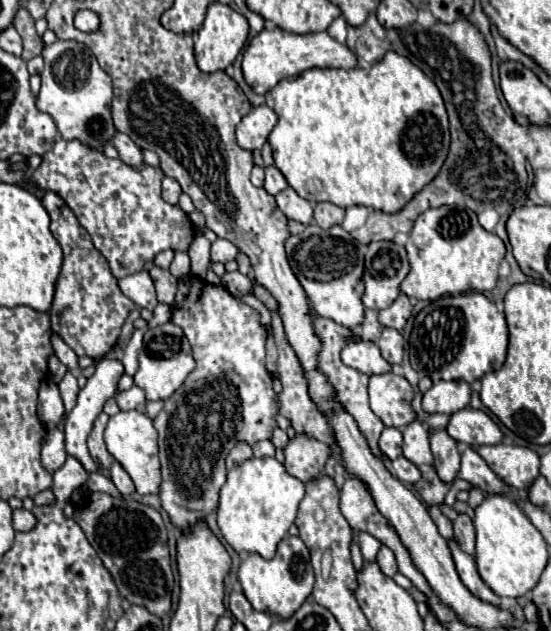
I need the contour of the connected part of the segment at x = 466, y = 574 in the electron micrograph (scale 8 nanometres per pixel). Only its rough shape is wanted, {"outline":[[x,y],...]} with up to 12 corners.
{"outline":[[450,551],[462,583],[478,599],[500,605],[500,597],[482,581],[474,557],[460,551]]}

